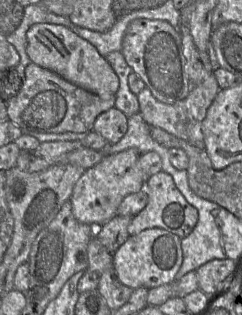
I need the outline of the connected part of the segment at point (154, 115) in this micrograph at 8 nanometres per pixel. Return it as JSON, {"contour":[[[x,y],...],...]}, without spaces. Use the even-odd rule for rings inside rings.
{"contour":[[[209,76],[202,83],[192,86],[188,95],[173,104],[165,104],[158,101],[148,88],[144,88],[138,95],[140,114],[149,126],[161,128],[188,143],[204,149],[204,137],[201,124],[206,112],[220,90],[215,77]]]}

